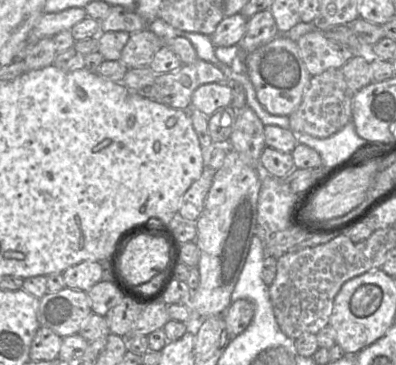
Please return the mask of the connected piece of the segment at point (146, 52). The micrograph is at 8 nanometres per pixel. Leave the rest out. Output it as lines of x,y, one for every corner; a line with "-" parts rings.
145,28
131,33
122,50
120,61
129,68
149,67
154,55
163,46
163,40

